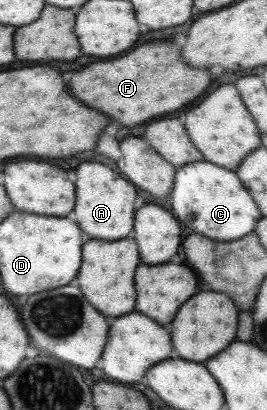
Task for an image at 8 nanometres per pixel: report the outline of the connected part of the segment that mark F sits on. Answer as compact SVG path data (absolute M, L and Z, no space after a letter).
M152 41L150 45L138 45L120 59L86 65L86 69L80 69L68 81L68 87L72 95L88 107L106 113L126 127L132 127L152 117L182 109L202 95L210 81L212 75L206 69L192 69L182 63L178 45L168 41Z

